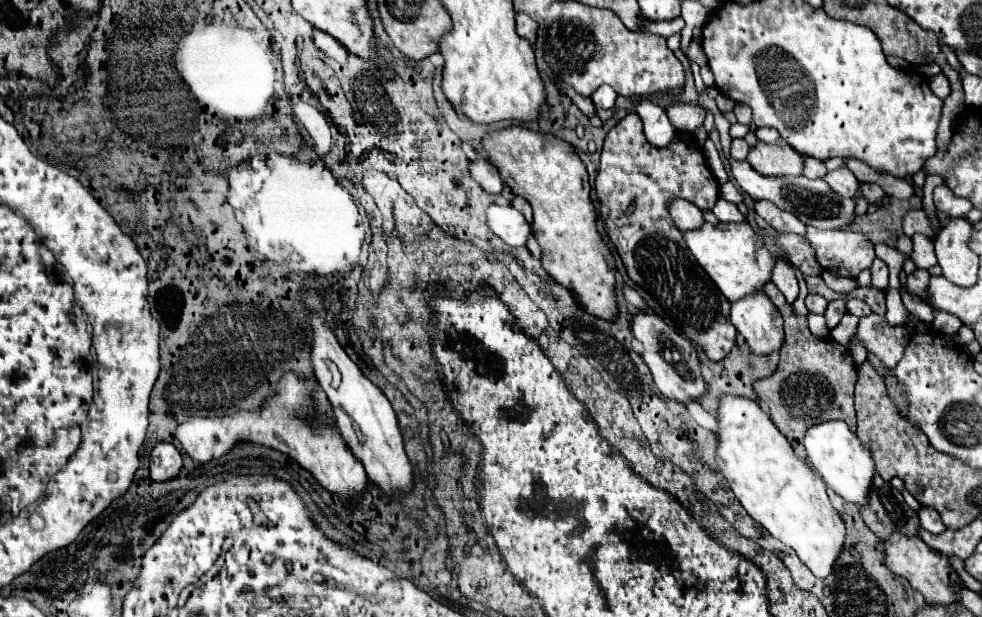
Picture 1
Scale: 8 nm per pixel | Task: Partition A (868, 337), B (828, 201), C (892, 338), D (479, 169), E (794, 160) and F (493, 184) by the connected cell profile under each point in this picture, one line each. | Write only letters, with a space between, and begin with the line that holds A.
A C
B
D F
E

